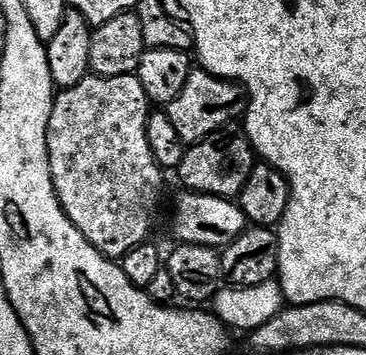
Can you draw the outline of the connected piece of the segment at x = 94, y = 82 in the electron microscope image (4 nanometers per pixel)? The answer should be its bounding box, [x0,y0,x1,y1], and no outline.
[47,74,166,261]

